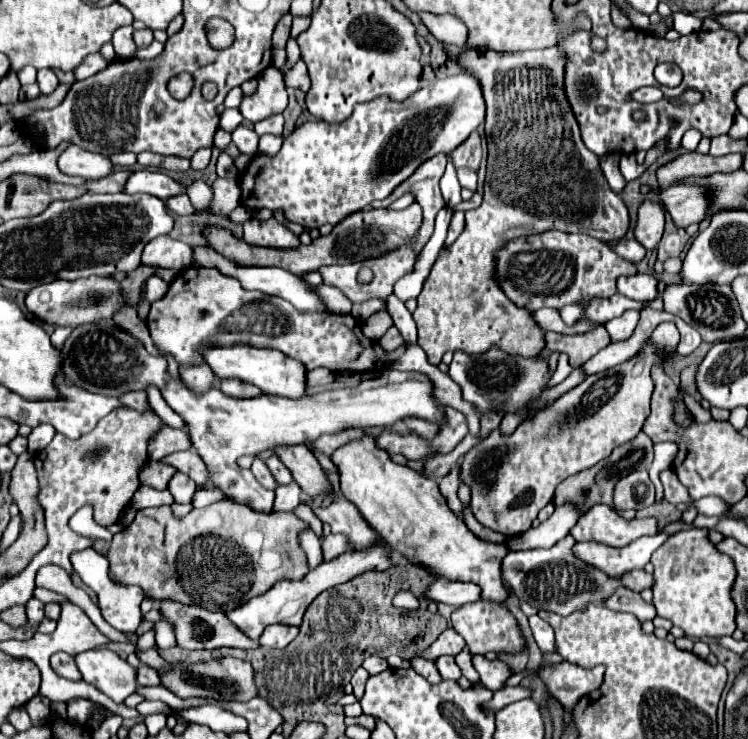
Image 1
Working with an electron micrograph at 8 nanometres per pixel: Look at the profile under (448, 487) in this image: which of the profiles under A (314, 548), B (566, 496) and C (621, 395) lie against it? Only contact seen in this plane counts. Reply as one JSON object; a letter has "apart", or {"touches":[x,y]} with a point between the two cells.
{"A":"apart","B":"apart","C":{"touches":[459,473]}}

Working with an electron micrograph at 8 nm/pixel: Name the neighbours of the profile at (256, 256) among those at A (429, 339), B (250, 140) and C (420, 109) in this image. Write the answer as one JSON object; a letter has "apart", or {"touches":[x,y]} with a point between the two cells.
{"A":"apart","B":"apart","C":{"touches":[346,217]}}

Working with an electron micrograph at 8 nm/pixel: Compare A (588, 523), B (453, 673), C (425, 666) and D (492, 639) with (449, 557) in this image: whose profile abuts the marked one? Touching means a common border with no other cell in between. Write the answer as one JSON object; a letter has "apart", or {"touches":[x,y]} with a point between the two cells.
{"A":"apart","B":"apart","C":"apart","D":{"touches":[493,600]}}

